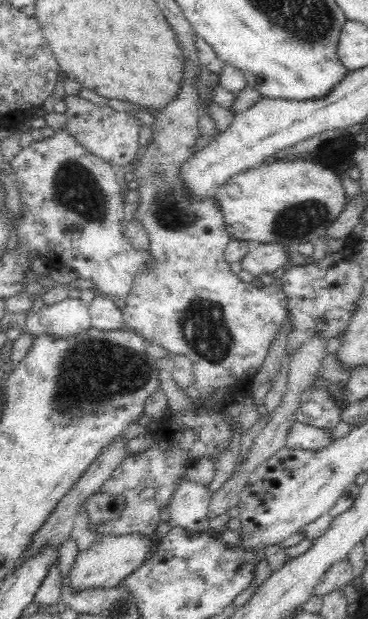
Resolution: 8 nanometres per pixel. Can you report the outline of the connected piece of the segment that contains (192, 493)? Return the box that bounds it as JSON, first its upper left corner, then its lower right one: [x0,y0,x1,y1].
[168,478,240,545]

